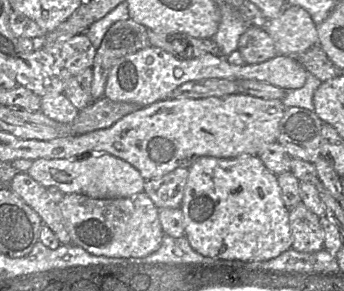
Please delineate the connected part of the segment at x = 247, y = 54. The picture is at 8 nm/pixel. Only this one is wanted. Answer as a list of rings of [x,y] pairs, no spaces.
[[[249,25],[240,36],[238,49],[246,64],[254,65],[277,56],[274,43],[265,30]]]

